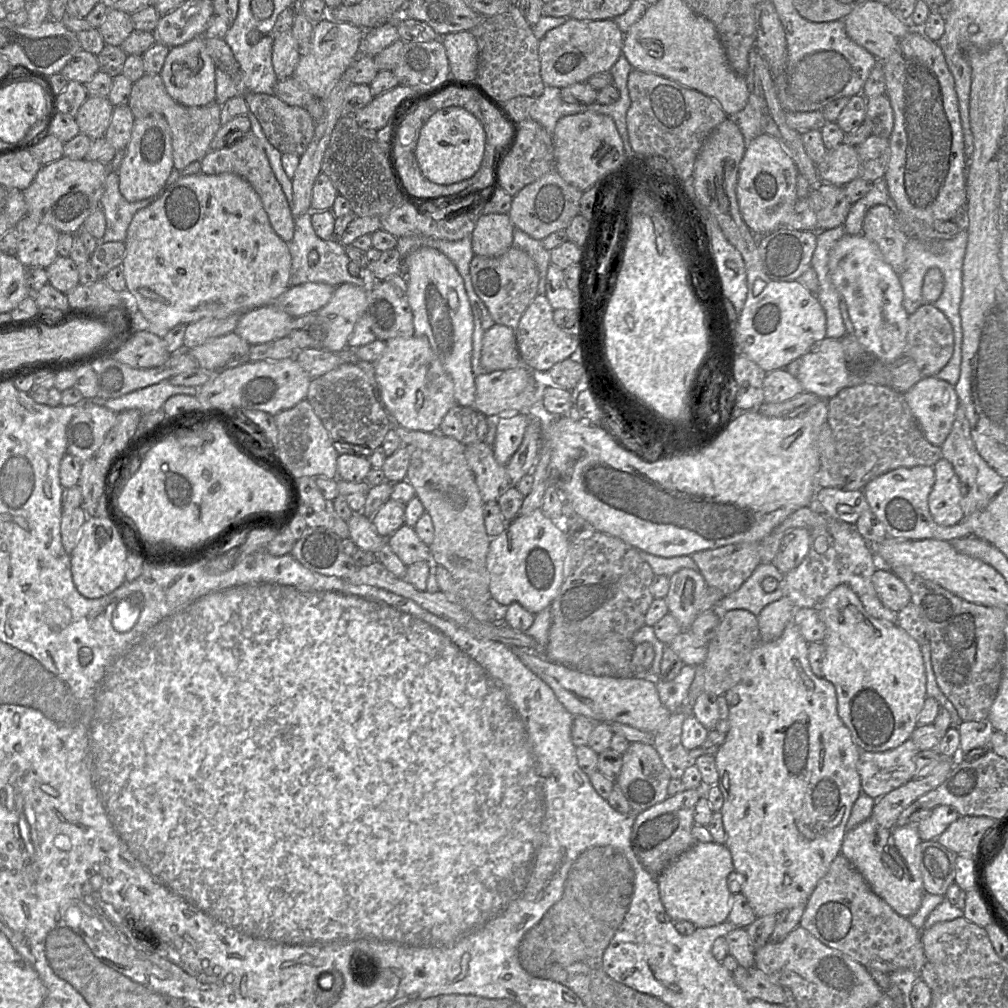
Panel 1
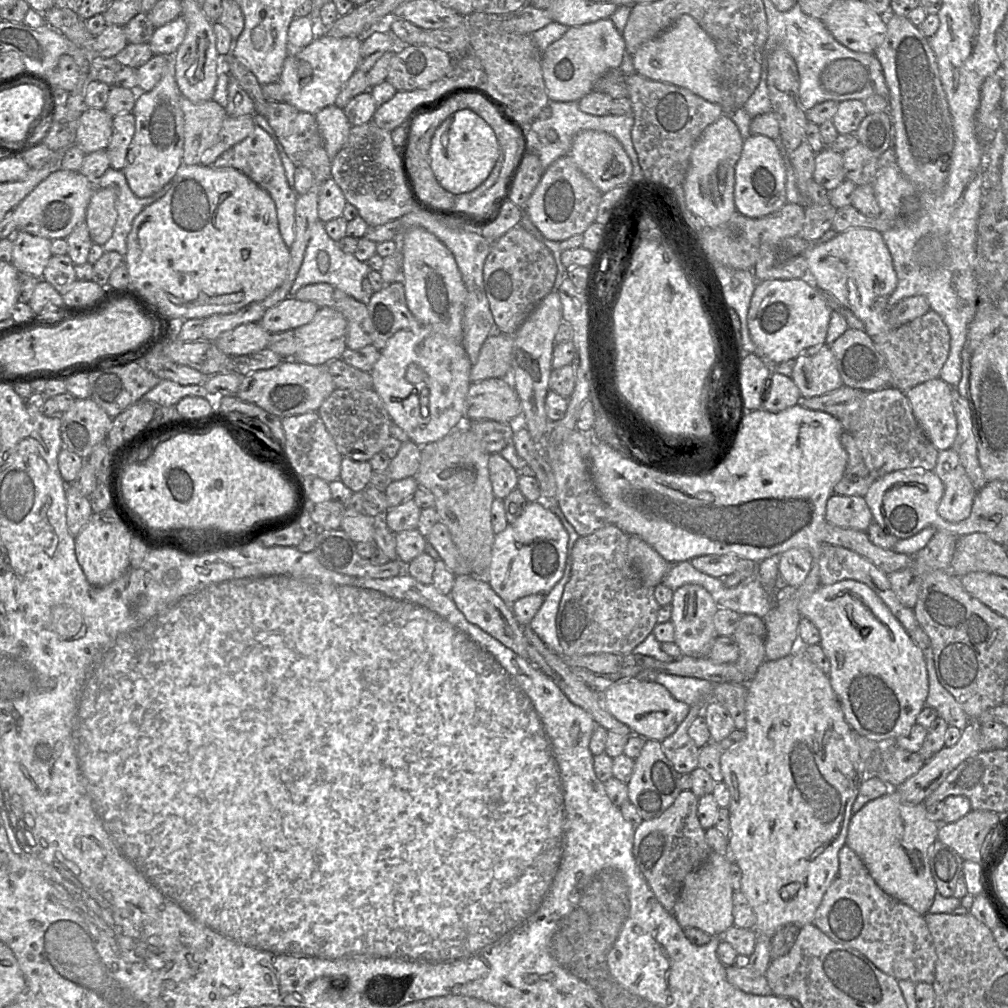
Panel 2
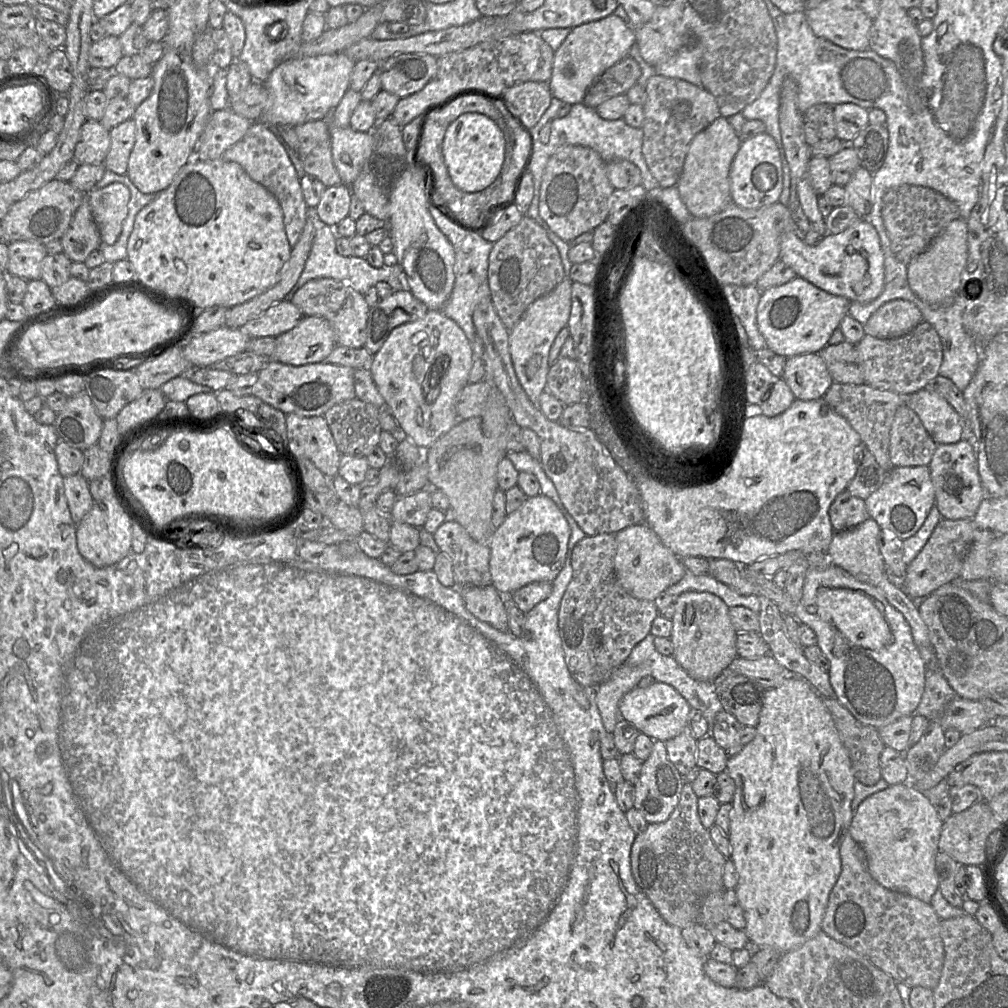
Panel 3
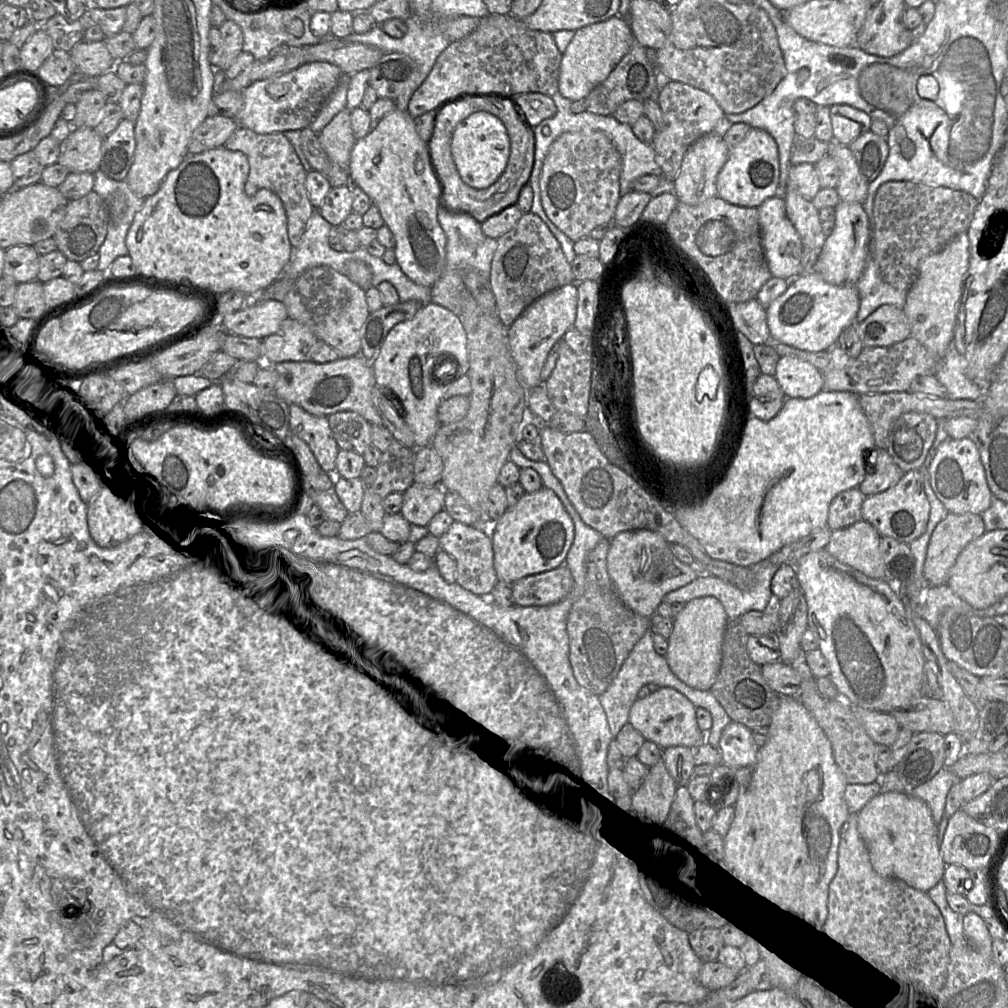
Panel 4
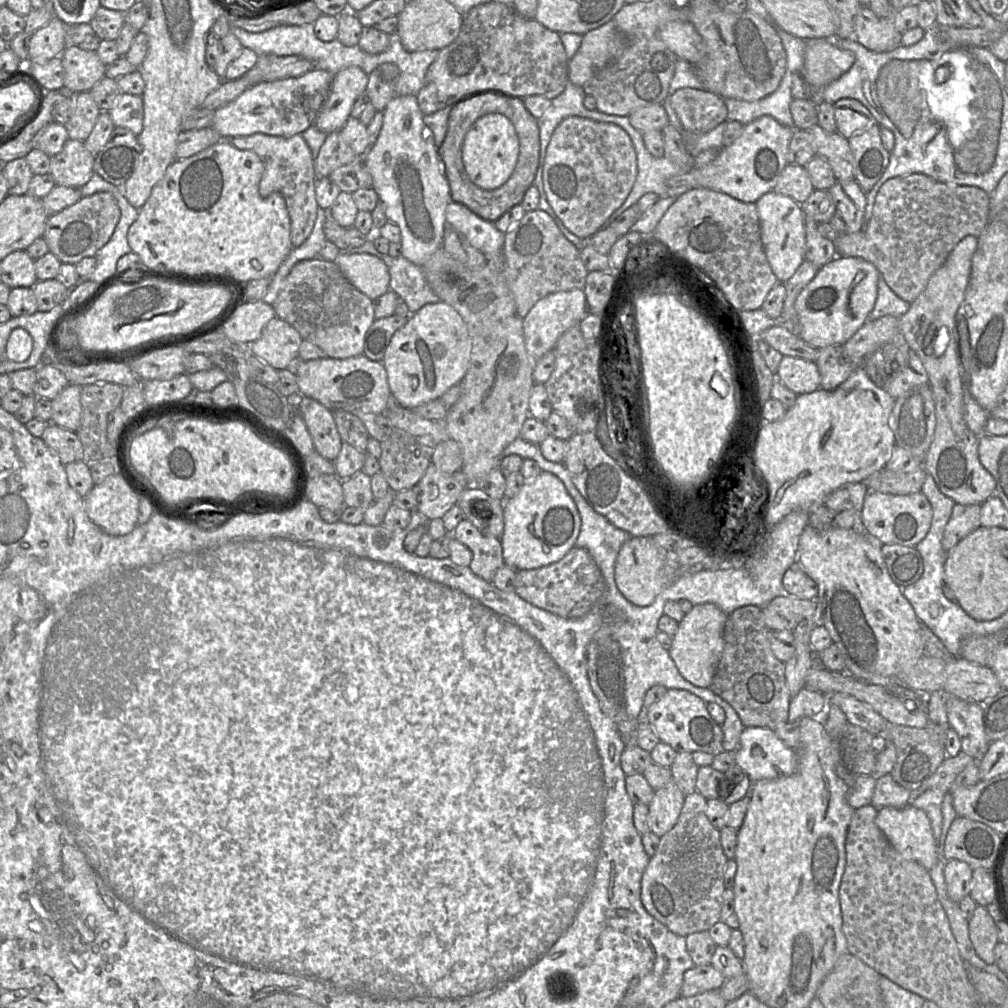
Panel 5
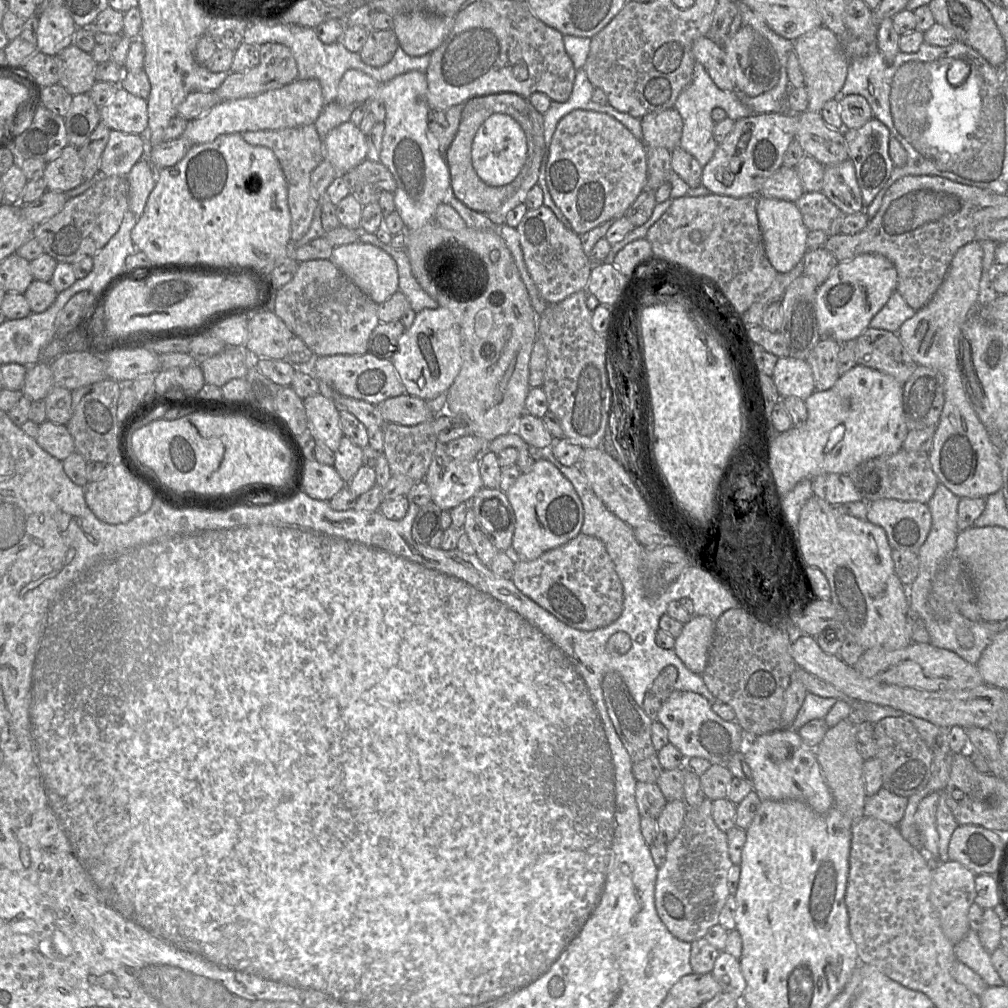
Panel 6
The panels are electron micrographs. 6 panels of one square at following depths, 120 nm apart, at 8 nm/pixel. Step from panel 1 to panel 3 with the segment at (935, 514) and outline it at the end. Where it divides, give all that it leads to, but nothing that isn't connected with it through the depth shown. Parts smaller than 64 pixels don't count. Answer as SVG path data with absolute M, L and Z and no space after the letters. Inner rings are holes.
M962 439L952 444L937 444L928 468L935 491L935 505L942 519L972 519L987 495L980 481L976 447L972 439Z

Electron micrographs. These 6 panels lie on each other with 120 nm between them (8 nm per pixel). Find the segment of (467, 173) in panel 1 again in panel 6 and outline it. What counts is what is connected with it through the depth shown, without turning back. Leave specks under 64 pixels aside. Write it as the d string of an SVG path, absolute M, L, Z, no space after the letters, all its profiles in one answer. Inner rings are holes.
M494 113L481 125L472 145L472 164L489 186L505 186L520 173L528 155L527 137L520 124L508 114Z

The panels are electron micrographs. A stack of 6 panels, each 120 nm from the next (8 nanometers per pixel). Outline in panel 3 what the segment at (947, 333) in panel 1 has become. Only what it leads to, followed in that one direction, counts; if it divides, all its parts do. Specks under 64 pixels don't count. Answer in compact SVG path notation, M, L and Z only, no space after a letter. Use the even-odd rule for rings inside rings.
M925 320L907 334L896 338L880 339L865 334L855 346L864 384L873 388L910 395L923 389L939 375L943 358L942 343L936 330Z

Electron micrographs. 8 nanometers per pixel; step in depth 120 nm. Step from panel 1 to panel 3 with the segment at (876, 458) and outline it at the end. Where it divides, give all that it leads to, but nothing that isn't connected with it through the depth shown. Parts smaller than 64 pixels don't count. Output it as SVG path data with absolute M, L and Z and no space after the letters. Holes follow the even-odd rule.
M907 404L898 407L890 429L893 467L928 466L936 447L918 415Z

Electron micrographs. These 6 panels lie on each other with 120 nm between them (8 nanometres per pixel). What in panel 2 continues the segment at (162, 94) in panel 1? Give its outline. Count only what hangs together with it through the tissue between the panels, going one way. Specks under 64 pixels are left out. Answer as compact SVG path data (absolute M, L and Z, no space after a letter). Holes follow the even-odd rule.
M182 99L184 115L184 145L182 164L201 164L204 152L217 140L226 110L213 100L193 103Z

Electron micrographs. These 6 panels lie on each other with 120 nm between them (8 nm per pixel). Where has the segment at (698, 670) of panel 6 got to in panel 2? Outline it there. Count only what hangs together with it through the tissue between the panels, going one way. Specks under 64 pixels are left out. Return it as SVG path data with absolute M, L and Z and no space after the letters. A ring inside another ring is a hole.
M685 584L673 592L670 621L674 625L674 643L682 655L695 658L708 658L714 640L718 637L713 618L720 607L711 594L698 584Z

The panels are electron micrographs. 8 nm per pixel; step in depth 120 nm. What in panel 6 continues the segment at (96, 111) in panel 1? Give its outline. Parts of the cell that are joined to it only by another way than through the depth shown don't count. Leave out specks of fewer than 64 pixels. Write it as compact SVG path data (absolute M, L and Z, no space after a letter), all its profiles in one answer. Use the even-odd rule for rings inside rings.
M68 144L46 164L42 178L47 190L67 192L84 182L84 162L78 149Z

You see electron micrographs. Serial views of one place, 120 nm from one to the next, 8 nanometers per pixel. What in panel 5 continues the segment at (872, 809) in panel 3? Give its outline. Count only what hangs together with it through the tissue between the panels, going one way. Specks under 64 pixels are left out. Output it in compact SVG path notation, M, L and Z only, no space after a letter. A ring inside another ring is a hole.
M911 804L903 808L884 807L878 810L875 823L889 843L904 858L913 860L926 870L931 870L941 859L927 814Z

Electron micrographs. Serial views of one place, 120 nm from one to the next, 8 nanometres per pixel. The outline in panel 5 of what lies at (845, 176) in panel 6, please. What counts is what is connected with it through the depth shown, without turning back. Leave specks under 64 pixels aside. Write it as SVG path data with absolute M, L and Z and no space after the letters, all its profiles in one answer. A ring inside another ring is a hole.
M855 179L836 181L828 191L845 222L846 233L860 231L864 226L866 192Z

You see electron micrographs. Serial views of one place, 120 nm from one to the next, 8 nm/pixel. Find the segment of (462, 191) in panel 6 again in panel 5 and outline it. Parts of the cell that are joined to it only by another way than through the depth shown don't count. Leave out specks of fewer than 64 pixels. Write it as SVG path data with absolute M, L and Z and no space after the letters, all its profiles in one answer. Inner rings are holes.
M482 95L459 104L454 104L424 115L423 122L431 135L442 161L444 174L450 185L451 201L461 203L475 214L490 222L495 222L522 200L534 183L540 157L540 129L536 119L525 106L525 100L506 96ZM498 113L508 117L514 124L519 138L519 157L510 178L494 190L478 187L468 176L462 159L462 147L465 136L471 126L482 116Z

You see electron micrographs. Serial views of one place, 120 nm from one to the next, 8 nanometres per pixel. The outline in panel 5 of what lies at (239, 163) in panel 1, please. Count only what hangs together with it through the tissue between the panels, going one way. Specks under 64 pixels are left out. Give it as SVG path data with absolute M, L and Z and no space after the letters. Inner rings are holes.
M256 133L235 137L230 141L236 148L251 150L261 158L264 171L259 183L259 193L262 197L273 192L279 192L283 196L290 217L292 245L293 247L300 246L310 235L319 209L315 196L317 176L308 144L301 134L280 137Z

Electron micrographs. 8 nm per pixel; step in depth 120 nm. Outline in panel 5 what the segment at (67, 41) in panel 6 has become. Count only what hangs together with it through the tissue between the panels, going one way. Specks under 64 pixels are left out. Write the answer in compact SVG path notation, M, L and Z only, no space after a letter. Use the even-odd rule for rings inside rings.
M53 18L43 27L36 30L30 38L28 63L44 64L60 56L65 47L65 26L59 18Z

